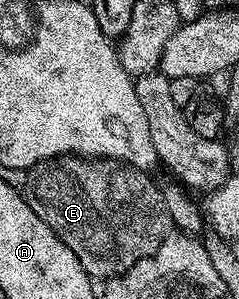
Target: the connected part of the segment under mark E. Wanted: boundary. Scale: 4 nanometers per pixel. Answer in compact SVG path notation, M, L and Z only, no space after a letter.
M68 155L65 157L50 157L48 161L41 161L34 165L33 168L26 174L25 185L27 181L27 189L25 188L25 196L29 207L35 212L42 221L61 238L65 243L65 247L69 247L71 256L76 257L81 263L81 267L85 267L85 271L92 279L110 279L118 274L123 273L129 267L133 267L141 259L151 257L157 247L161 247L161 243L173 232L171 216L169 215L169 207L165 207L165 199L163 198L163 189L160 186L155 186L150 181L148 174L141 169L134 169L132 165L124 165L121 161L109 161L106 159L87 160L82 157Z

